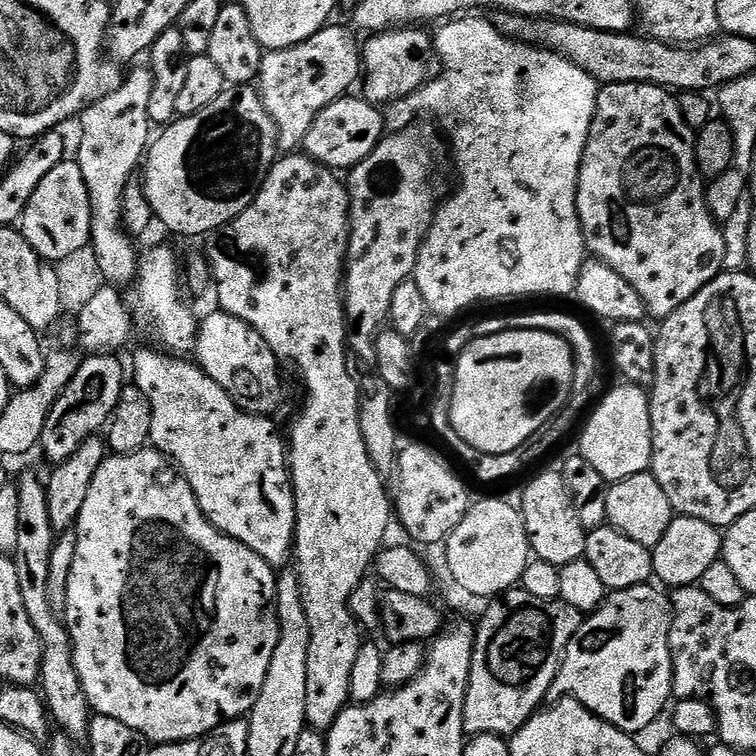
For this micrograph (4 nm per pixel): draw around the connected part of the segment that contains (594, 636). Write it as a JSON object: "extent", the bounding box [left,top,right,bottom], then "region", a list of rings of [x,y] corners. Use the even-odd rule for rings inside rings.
{"extent":[548,583,672,734],"region":[[[651,583],[639,584],[630,590],[611,593],[604,603],[581,623],[570,646],[560,661],[560,669],[548,691],[548,700],[555,702],[565,698],[577,700],[594,715],[626,733],[637,734],[643,728],[653,727],[659,715],[669,707],[672,694],[672,651],[670,650],[670,626],[672,605],[667,595],[652,588]]]}

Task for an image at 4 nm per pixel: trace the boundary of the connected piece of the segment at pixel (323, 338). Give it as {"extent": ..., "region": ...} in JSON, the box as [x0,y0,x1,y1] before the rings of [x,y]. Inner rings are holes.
{"extent":[207,154,394,730],"region":[[[284,154],[273,164],[272,169],[264,177],[264,184],[260,187],[260,192],[246,206],[238,218],[234,218],[226,226],[222,226],[218,231],[211,233],[207,237],[208,267],[212,269],[212,284],[214,292],[216,288],[216,300],[219,311],[230,314],[234,318],[242,318],[266,342],[272,347],[273,352],[281,361],[289,360],[296,367],[296,372],[300,375],[300,380],[304,383],[304,409],[300,412],[300,417],[292,424],[292,440],[290,436],[290,475],[292,477],[292,491],[296,494],[296,539],[294,541],[294,571],[300,576],[300,589],[302,590],[302,602],[306,610],[306,618],[310,622],[310,658],[306,658],[306,718],[307,727],[317,730],[327,730],[332,727],[333,722],[342,714],[342,710],[350,704],[350,673],[354,670],[354,661],[358,659],[358,650],[362,643],[362,629],[352,617],[352,611],[348,603],[350,594],[369,575],[373,567],[377,552],[385,547],[384,535],[388,532],[388,527],[394,524],[394,504],[390,499],[390,494],[384,490],[385,477],[377,471],[372,464],[370,454],[367,452],[366,442],[363,440],[362,429],[359,426],[360,408],[360,388],[355,377],[347,372],[347,362],[350,357],[348,343],[348,318],[344,315],[344,274],[346,271],[346,261],[348,258],[348,229],[350,227],[350,205],[348,202],[348,189],[345,181],[340,180],[335,171],[325,168],[307,154]]]}

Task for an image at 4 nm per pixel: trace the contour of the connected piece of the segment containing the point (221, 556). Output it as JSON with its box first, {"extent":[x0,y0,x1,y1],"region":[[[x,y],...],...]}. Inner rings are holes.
{"extent":[62,446,280,745],"region":[[[151,446],[124,455],[112,454],[104,459],[102,466],[98,466],[98,474],[94,474],[94,482],[90,482],[90,494],[86,494],[86,503],[78,514],[74,531],[77,545],[70,567],[69,590],[66,592],[66,608],[62,619],[72,640],[72,661],[82,682],[89,709],[97,716],[126,722],[130,730],[138,730],[138,734],[145,736],[153,745],[197,740],[213,732],[219,724],[247,717],[258,702],[258,694],[262,694],[262,682],[266,682],[270,658],[274,658],[274,649],[280,641],[280,627],[274,607],[277,578],[274,569],[261,556],[254,554],[254,550],[219,532],[202,514],[198,498],[194,498],[194,490],[186,478],[170,466],[164,453]]]}

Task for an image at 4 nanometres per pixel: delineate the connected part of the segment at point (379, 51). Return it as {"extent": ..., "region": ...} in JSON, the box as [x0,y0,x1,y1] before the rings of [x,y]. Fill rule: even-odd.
{"extent":[362,26,442,106],"region":[[[401,26],[387,32],[372,34],[367,37],[362,48],[362,85],[364,84],[363,99],[377,106],[387,106],[393,100],[401,100],[424,87],[429,80],[435,80],[441,71],[442,65],[436,55],[436,46],[433,33],[420,26]]]}

